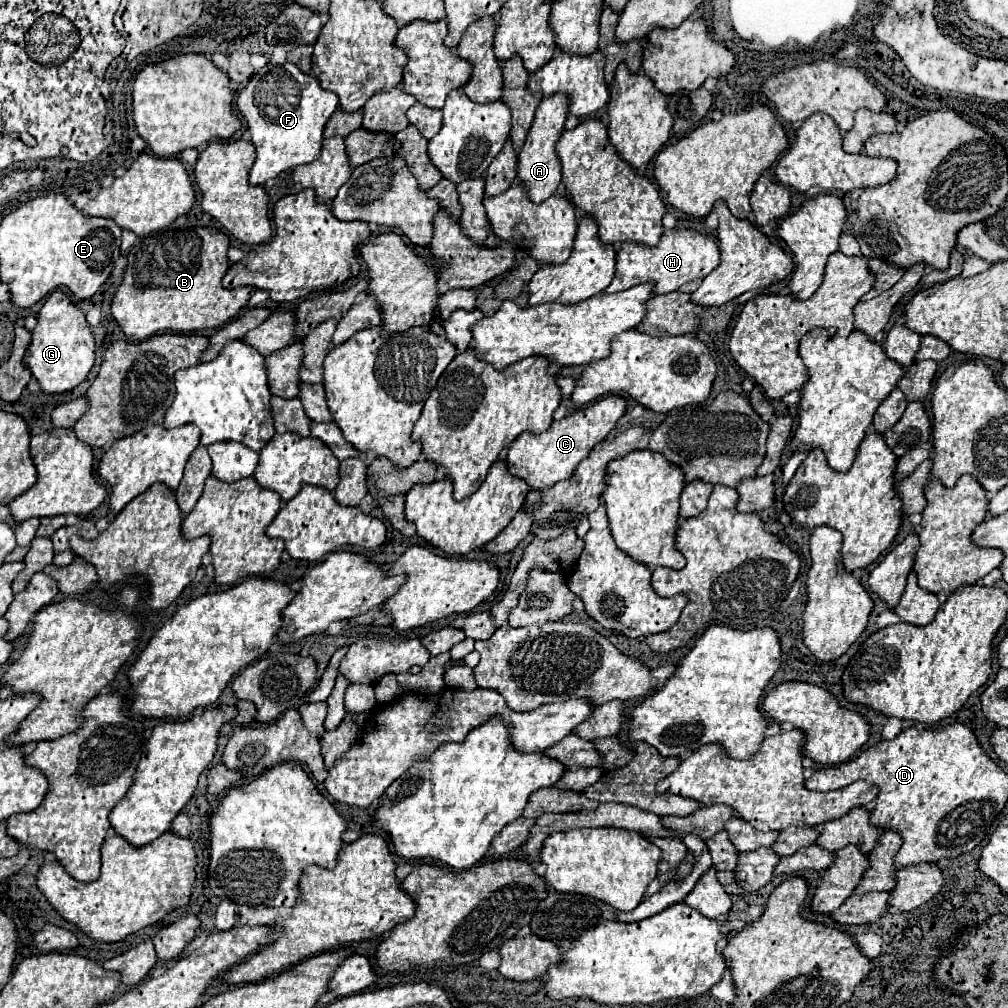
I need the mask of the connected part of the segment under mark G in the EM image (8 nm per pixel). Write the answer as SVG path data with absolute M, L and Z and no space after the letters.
M52 292L40 308L24 364L46 394L60 394L76 388L82 380L86 380L94 366L94 338L90 336L86 316L64 292Z

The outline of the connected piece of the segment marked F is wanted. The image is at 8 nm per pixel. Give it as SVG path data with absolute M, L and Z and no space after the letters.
M294 64L264 66L252 80L240 90L236 98L236 110L246 120L252 144L256 148L256 162L250 170L250 184L262 186L266 180L276 178L280 172L310 164L320 156L322 130L338 108L338 96L322 90L314 76L302 74Z

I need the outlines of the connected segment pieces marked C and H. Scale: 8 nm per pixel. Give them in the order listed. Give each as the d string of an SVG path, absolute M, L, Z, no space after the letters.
M620 396L600 398L578 412L552 422L552 426L542 434L522 434L518 436L508 450L506 464L508 472L520 480L524 480L532 490L546 490L560 480L572 478L576 466L590 454L590 450L606 440L606 436L614 430L616 422L626 410L626 400Z
M664 230L662 240L656 248L638 246L632 242L620 246L616 254L616 276L604 292L614 294L628 290L640 282L652 282L654 284L652 294L668 294L676 292L686 282L706 278L712 270L718 268L718 264L720 264L718 244L708 236L692 230Z

